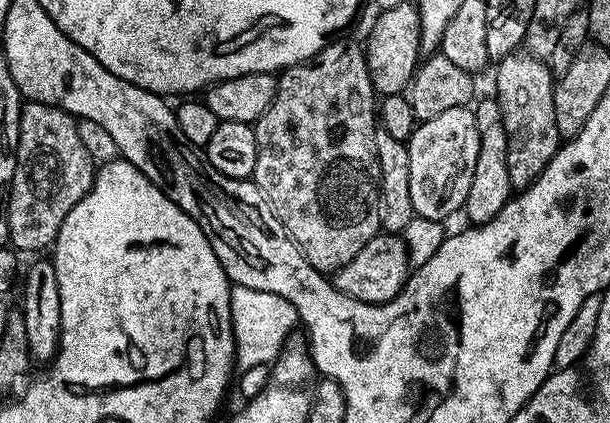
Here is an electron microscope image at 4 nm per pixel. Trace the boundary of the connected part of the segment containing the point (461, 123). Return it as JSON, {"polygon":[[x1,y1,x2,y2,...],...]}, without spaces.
{"polygon":[[452,107,452,111,443,111,441,115,436,115,436,119,428,119,427,121,415,124,414,133,411,135,408,144,408,184,410,194,412,194,412,207,415,214,424,219,432,219,433,221,445,222,446,217,450,217,454,212,461,210,468,199,468,187,472,187,472,171,476,171,476,155,480,155,480,131,476,131,476,119,474,118,473,108,470,107]]}

